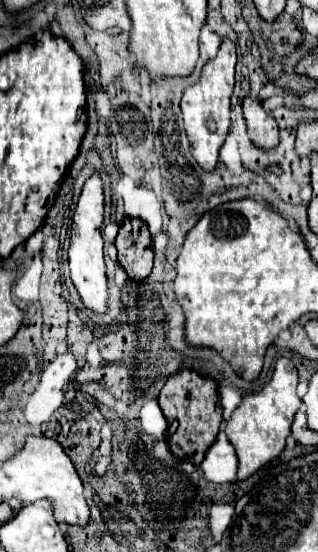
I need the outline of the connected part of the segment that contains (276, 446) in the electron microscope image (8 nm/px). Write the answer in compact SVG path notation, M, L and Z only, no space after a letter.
M280 357L274 367L274 375L268 385L264 385L258 393L250 393L242 399L238 409L232 413L226 425L226 435L236 449L238 455L238 479L244 481L254 475L260 467L268 461L276 459L286 445L286 437L290 435L290 425L298 407L302 405L300 397L296 395L298 371L290 359Z

